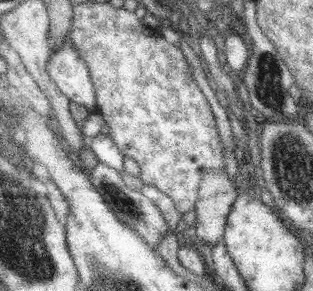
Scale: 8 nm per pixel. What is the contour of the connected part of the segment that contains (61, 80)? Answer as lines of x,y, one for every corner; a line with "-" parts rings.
72,42
65,43
59,51
52,53
47,70
53,82
72,102
96,111
94,83
90,79
87,61

